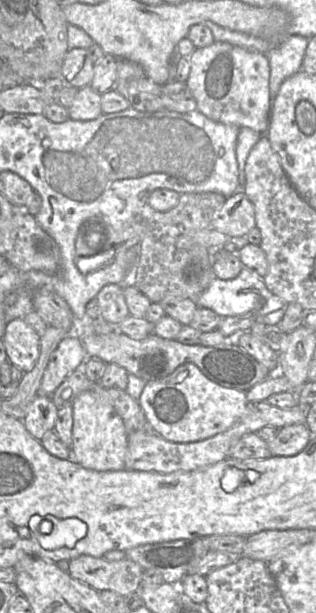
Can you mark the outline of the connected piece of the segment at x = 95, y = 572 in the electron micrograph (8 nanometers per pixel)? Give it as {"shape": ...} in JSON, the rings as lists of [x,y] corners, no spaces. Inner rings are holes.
{"shape":[[[82,555],[69,561],[68,574],[98,592],[110,590],[125,597],[140,590],[143,572],[140,565],[128,558],[108,562]]]}

